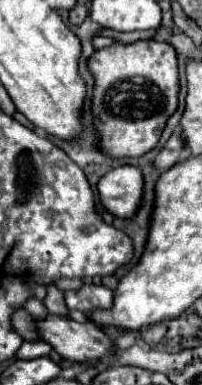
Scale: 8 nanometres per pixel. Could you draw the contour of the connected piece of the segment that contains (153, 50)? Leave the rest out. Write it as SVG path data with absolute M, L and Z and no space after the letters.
M155 39L129 45L115 43L93 53L89 71L95 75L93 115L99 127L103 153L119 159L141 157L151 151L179 103L179 63L175 47Z

